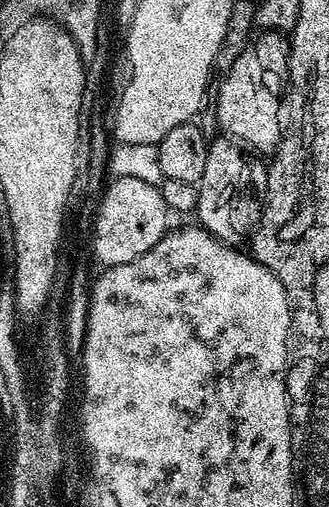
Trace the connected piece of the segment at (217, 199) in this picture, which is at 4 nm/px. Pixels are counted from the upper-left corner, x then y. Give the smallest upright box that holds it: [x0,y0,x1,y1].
[198,135,267,243]

